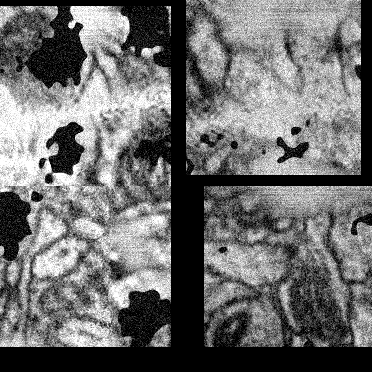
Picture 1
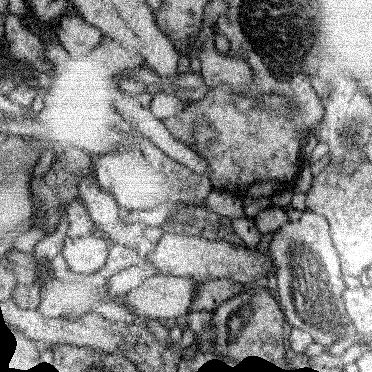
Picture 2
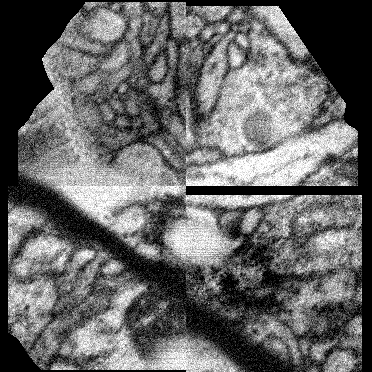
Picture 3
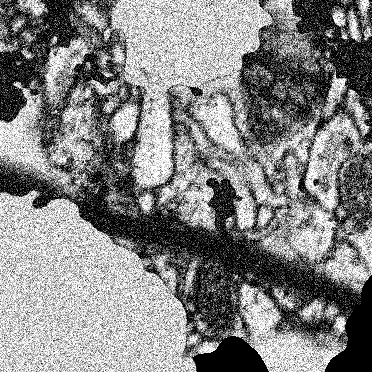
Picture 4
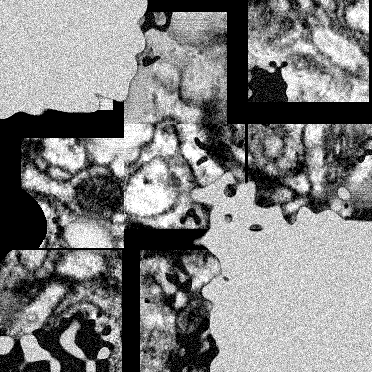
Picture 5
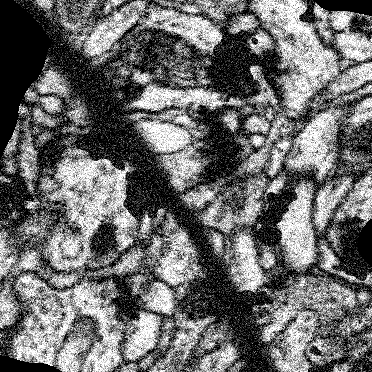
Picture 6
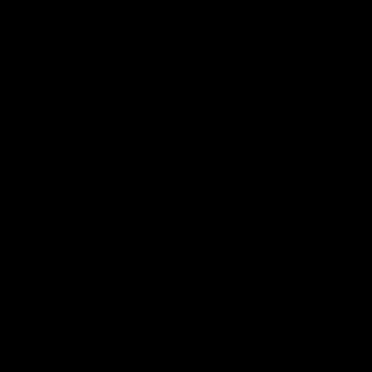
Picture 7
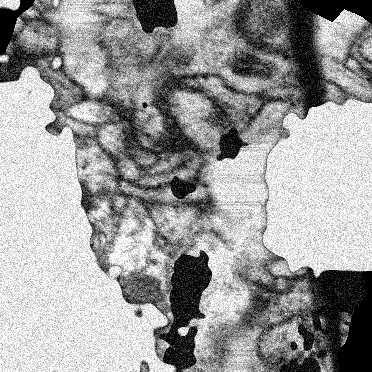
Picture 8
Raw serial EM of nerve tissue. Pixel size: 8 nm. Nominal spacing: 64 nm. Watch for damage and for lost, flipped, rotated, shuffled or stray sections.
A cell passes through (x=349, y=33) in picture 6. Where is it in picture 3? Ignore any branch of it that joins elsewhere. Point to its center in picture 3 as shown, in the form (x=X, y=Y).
(x=107, y=25)

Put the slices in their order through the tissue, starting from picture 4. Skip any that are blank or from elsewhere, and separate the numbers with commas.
4, 2, 1, 6, 5, 8, 3

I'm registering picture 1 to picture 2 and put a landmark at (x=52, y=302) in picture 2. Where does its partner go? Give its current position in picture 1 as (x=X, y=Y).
(x=19, y=302)

